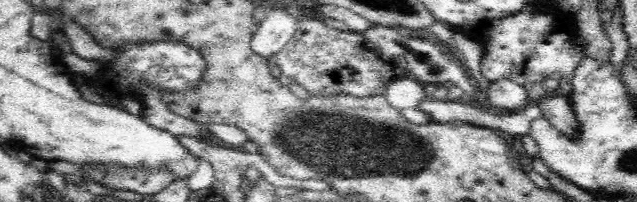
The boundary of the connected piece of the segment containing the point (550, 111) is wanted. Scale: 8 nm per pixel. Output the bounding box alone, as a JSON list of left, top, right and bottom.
[535,93,581,141]

